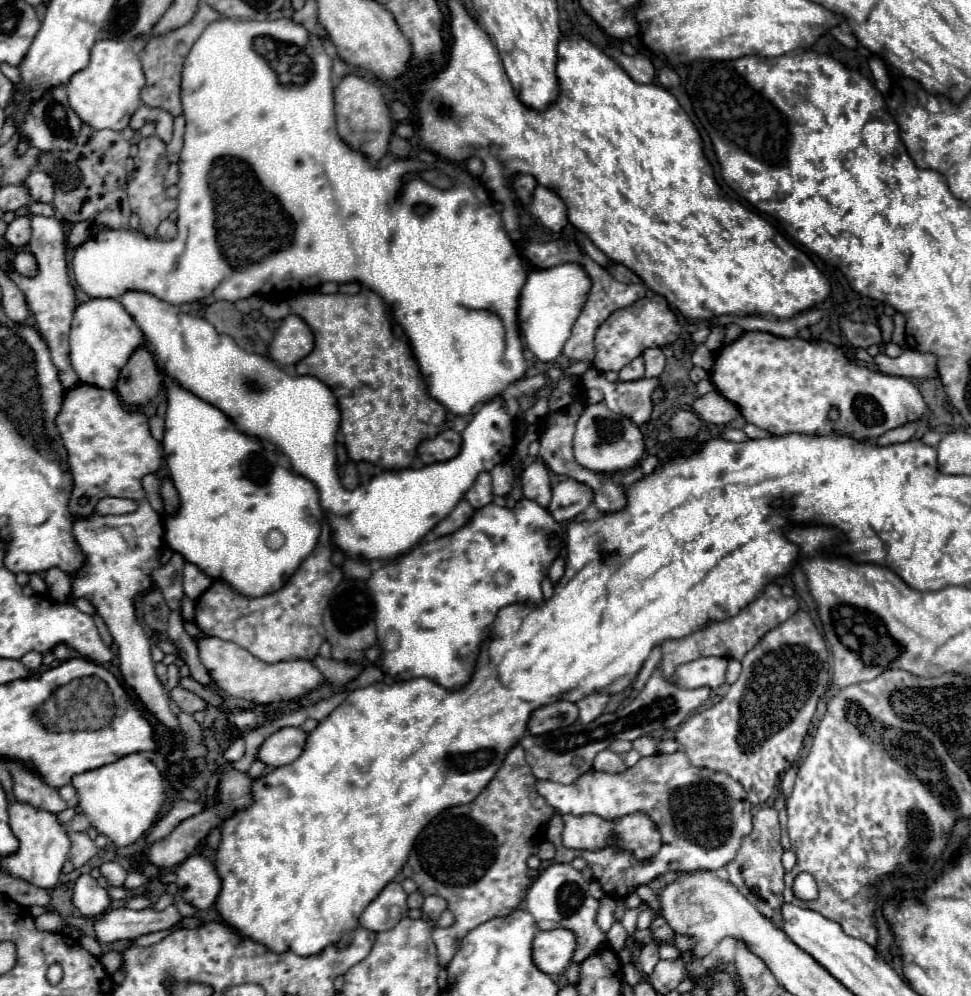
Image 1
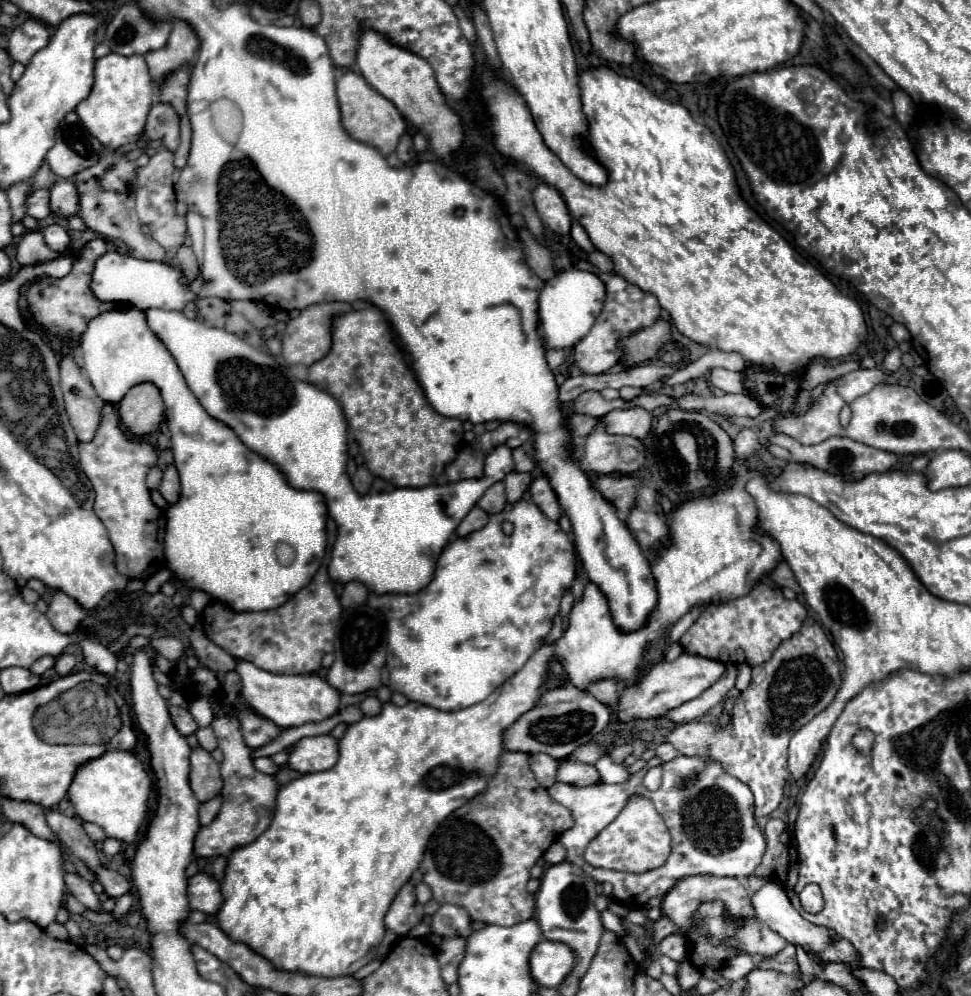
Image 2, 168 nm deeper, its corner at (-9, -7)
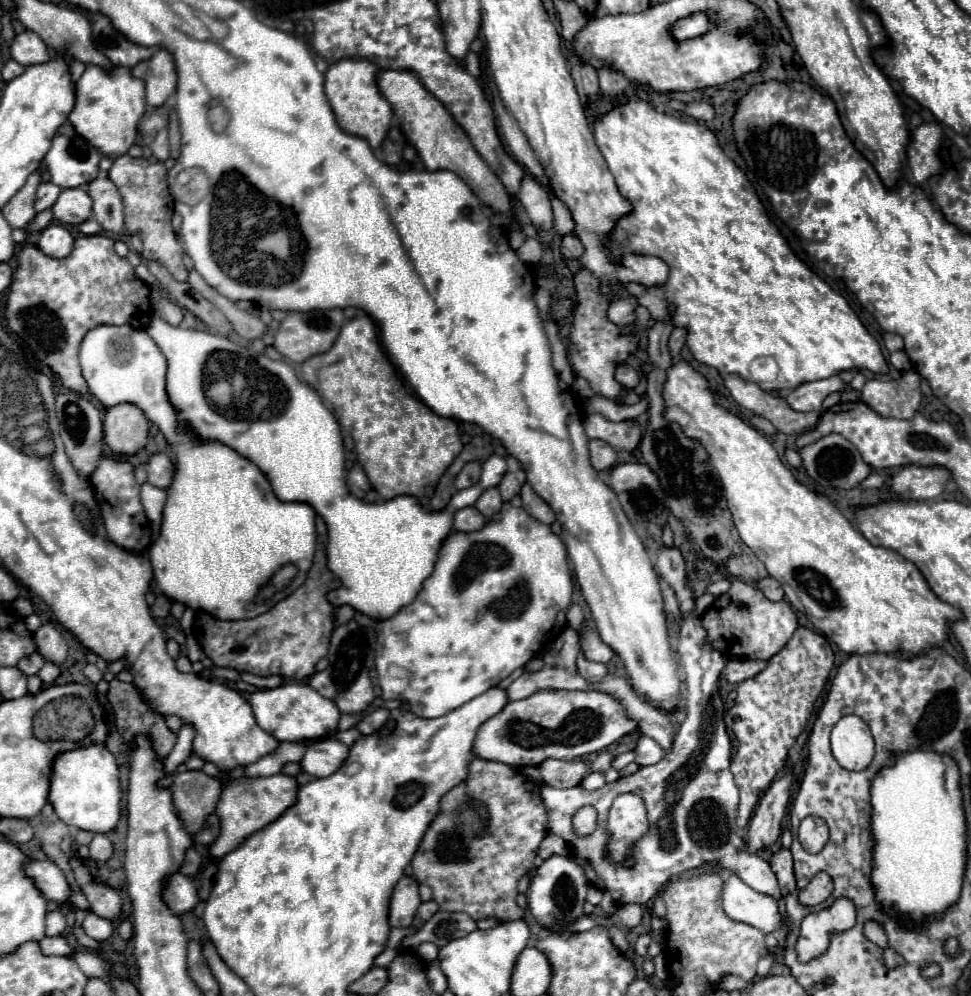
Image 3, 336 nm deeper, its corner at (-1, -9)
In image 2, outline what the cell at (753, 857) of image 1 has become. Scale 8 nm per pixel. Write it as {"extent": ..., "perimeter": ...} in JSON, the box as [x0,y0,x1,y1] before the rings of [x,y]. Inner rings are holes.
{"extent":[747,819,791,891],"perimeter":[[[771,819],[765,825],[767,851],[763,855],[763,863],[755,869],[755,873],[747,879],[751,891],[761,887],[763,883],[779,883],[787,885],[787,851],[791,845],[791,833],[781,819]]]}

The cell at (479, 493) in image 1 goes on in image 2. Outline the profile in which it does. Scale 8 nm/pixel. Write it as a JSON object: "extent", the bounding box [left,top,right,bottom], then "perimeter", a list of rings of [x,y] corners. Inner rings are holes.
{"extent":[477,483,507,515],"perimeter":[[[495,483],[485,491],[485,495],[479,499],[477,507],[483,507],[483,511],[493,515],[493,513],[503,511],[505,503],[507,503],[505,501],[505,487],[503,487],[503,483]]]}

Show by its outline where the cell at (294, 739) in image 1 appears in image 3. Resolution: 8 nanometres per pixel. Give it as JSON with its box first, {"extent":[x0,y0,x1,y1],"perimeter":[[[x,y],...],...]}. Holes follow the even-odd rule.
{"extent":[301,737,349,777],"perimeter":[[[325,737],[311,741],[303,759],[301,769],[311,777],[327,777],[339,769],[339,765],[347,759],[349,747],[337,739]]]}

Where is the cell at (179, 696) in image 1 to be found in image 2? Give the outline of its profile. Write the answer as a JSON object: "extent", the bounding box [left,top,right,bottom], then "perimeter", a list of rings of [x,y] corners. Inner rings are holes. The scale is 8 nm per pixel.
{"extent":[169,705,197,737],"perimeter":[[[169,705],[169,715],[173,719],[173,725],[175,729],[183,735],[183,737],[189,737],[197,731],[197,723],[191,719],[191,713],[187,709],[181,709],[181,707],[173,707]]]}

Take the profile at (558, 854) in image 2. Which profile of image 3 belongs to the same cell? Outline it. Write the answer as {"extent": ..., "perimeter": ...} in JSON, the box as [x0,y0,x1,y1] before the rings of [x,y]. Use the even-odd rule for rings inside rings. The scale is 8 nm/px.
{"extent":[539,833,571,859],"perimeter":[[[549,833],[539,845],[539,857],[541,859],[547,859],[551,855],[569,855],[569,853],[571,853],[569,845],[561,837],[555,837],[553,833]]]}

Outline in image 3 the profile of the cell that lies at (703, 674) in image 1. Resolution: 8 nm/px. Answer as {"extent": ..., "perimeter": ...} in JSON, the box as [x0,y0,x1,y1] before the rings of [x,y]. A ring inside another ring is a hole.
{"extent":[473,691,637,767],"perimeter":[[[539,691],[527,699],[511,701],[501,713],[485,721],[477,733],[473,751],[487,761],[513,767],[541,765],[545,759],[575,759],[601,751],[619,737],[637,729],[637,721],[625,715],[619,699],[599,691]]]}

